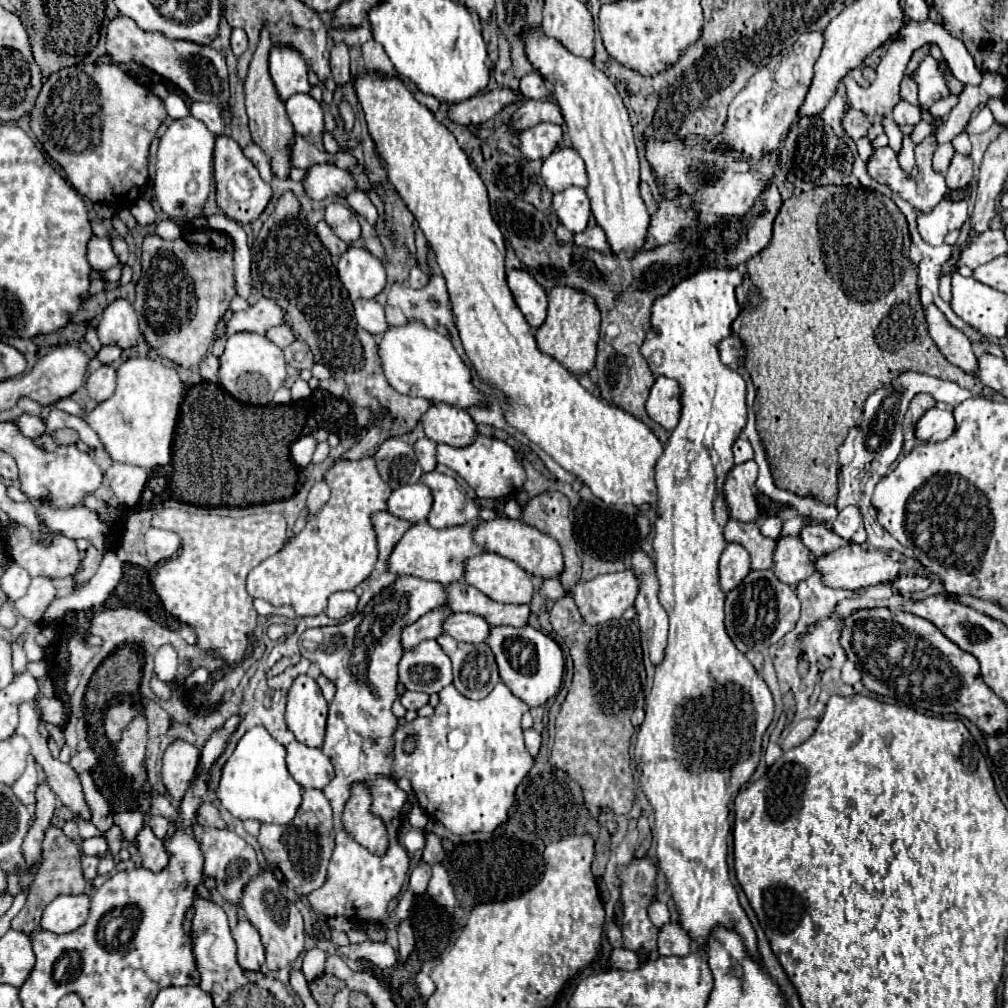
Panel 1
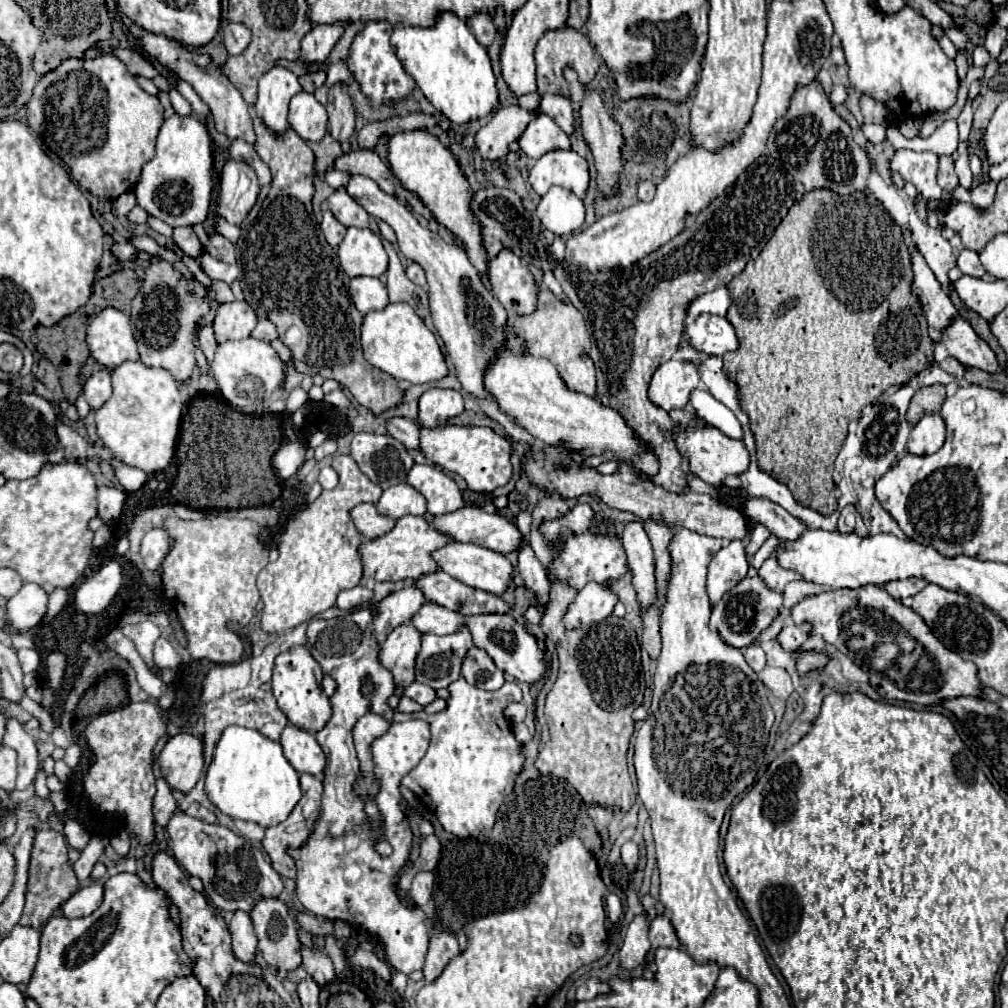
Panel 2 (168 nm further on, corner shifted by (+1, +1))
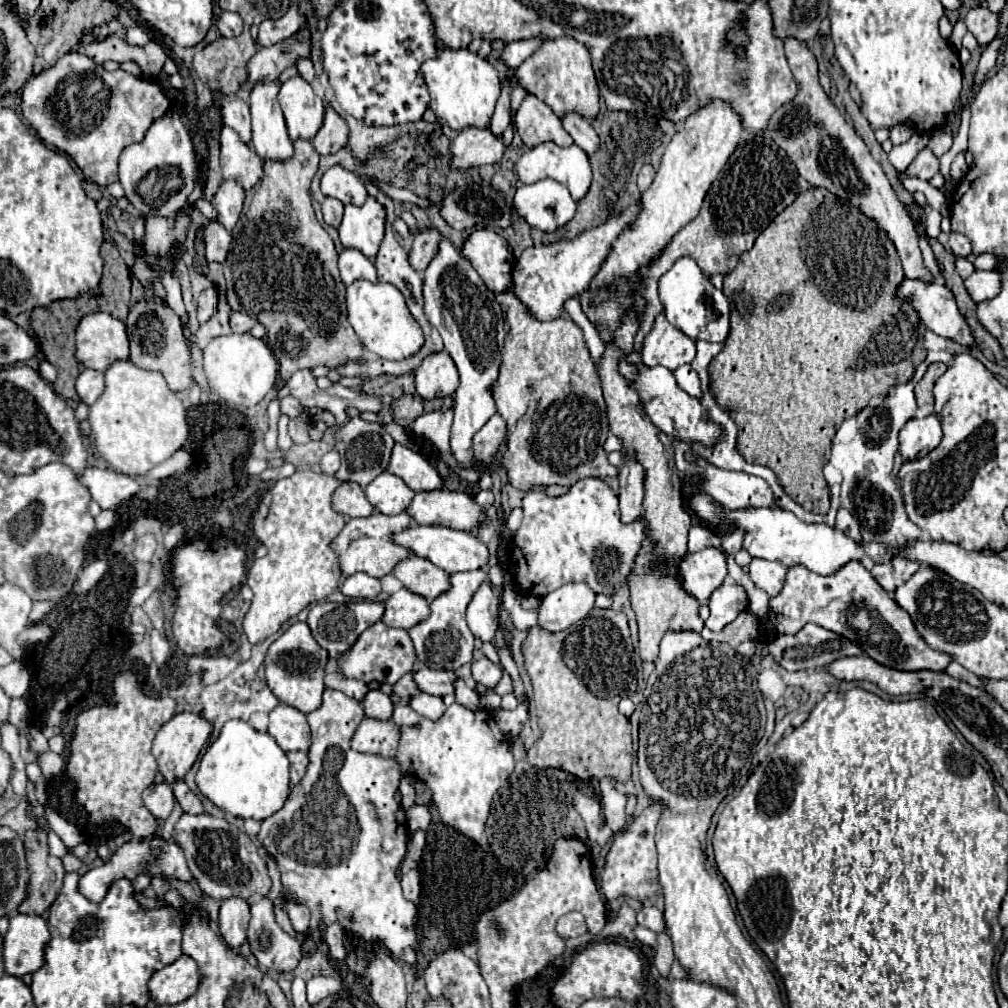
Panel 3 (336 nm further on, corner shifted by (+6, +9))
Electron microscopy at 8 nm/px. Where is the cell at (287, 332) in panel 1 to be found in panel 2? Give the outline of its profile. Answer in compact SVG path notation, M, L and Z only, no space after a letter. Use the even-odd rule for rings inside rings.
M259 320L259 322L257 322L257 326L253 328L251 336L253 336L253 338L257 338L257 340L271 342L271 340L275 340L275 338L277 338L275 324L271 324L271 322L267 322L267 320Z

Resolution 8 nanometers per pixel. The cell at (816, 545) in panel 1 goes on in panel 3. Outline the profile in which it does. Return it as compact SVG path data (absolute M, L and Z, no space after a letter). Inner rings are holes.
M686 454L688 460L704 466L704 492L730 510L746 510L746 506L776 506L774 494L766 480L746 474L714 468L702 458Z

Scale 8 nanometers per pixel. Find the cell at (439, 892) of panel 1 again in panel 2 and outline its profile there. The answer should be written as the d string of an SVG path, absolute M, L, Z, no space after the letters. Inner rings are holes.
M435 924L435 928L431 930L431 940L429 940L429 952L427 952L427 960L423 966L423 974L425 974L425 982L435 982L441 972L445 970L445 966L449 964L451 958L459 956L459 944L457 938L447 934L445 930L441 930L439 924Z

